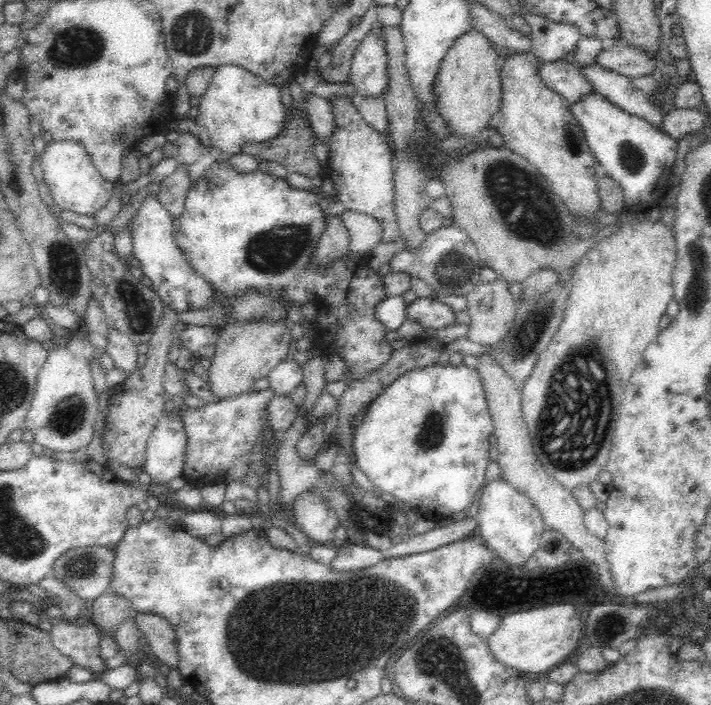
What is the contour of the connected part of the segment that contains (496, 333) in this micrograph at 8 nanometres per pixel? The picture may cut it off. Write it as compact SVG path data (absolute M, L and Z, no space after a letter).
M496 279L494 282L478 284L466 294L467 311L472 323L465 338L482 345L501 343L514 322L518 303L508 289L508 282Z

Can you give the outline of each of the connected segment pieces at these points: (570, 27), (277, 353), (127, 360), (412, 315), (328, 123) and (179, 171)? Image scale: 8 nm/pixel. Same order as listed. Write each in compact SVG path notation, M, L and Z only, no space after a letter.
M522 14L530 24L533 56L541 62L565 60L575 50L581 34L573 24L552 22L538 14Z
M250 320L250 322L234 322L221 328L220 339L216 344L214 358L207 379L219 400L234 398L236 395L248 393L252 386L257 386L261 379L267 378L268 373L288 358L289 346L292 340L290 328L283 320Z
M110 326L108 344L106 344L104 352L113 358L118 370L129 374L138 369L137 344Z
M418 298L407 306L407 320L418 322L425 331L441 329L456 323L456 314L450 306L431 298Z
M312 93L303 94L303 98L314 134L328 144L335 127L331 102Z
M185 162L180 163L170 176L163 178L160 182L160 190L156 195L160 204L172 216L172 220L179 218L183 213L185 196L192 184L187 167L188 165Z

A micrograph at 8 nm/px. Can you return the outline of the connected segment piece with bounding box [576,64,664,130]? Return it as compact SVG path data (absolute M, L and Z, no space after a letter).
M598 64L592 66L576 65L576 67L586 75L590 85L594 87L594 92L603 94L611 104L650 121L652 127L662 130L661 124L664 114L649 101L646 93L633 85L632 78Z

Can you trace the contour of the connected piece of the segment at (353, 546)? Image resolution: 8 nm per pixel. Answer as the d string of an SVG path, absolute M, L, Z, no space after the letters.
M349 540L337 548L335 559L329 564L334 570L362 570L378 564L383 554L370 545L360 541Z

